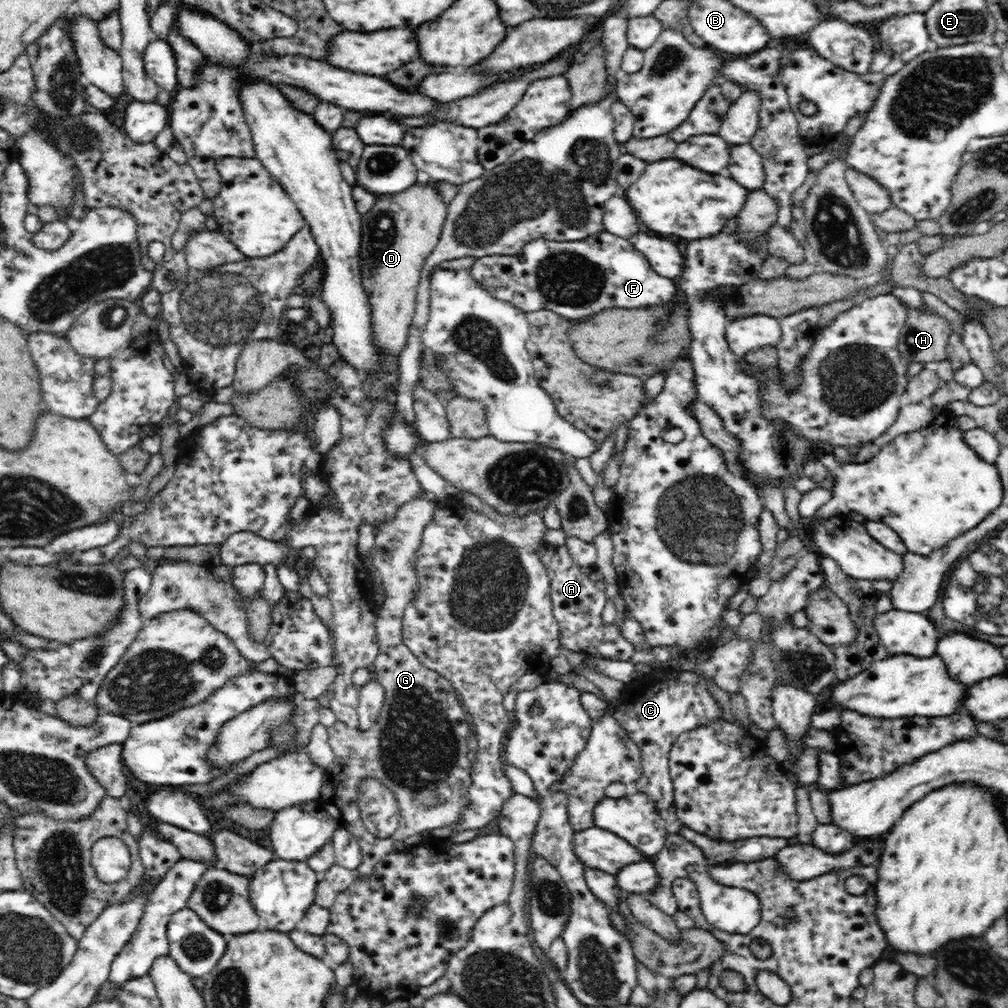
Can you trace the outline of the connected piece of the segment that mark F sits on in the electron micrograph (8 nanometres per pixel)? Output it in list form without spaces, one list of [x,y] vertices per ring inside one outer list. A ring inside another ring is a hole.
[[[608,231],[574,242],[532,239],[514,256],[477,258],[470,269],[476,282],[524,313],[551,311],[572,322],[609,309],[652,309],[672,302],[679,292],[675,279],[658,274],[627,239]]]

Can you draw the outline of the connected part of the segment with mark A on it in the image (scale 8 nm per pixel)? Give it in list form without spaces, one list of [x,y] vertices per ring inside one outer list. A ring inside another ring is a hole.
[[[566,545],[554,546],[554,552],[547,566],[547,575],[551,580],[550,595],[553,615],[559,627],[559,640],[564,648],[572,652],[582,652],[594,657],[629,661],[637,652],[636,646],[628,637],[624,637],[616,622],[606,624],[602,619],[602,610],[606,604],[605,583],[601,574],[587,572],[580,568],[570,556]],[[584,610],[589,610],[589,615]]]

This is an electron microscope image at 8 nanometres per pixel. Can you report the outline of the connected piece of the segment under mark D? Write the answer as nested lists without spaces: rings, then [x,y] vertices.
[[[432,180],[426,183],[410,185],[404,190],[390,196],[379,196],[370,212],[362,215],[360,256],[364,256],[364,288],[372,292],[372,308],[376,308],[376,336],[384,344],[384,352],[400,358],[410,337],[411,325],[417,306],[418,288],[421,272],[427,256],[436,248],[439,234],[443,227],[448,205],[444,203],[438,187]]]

